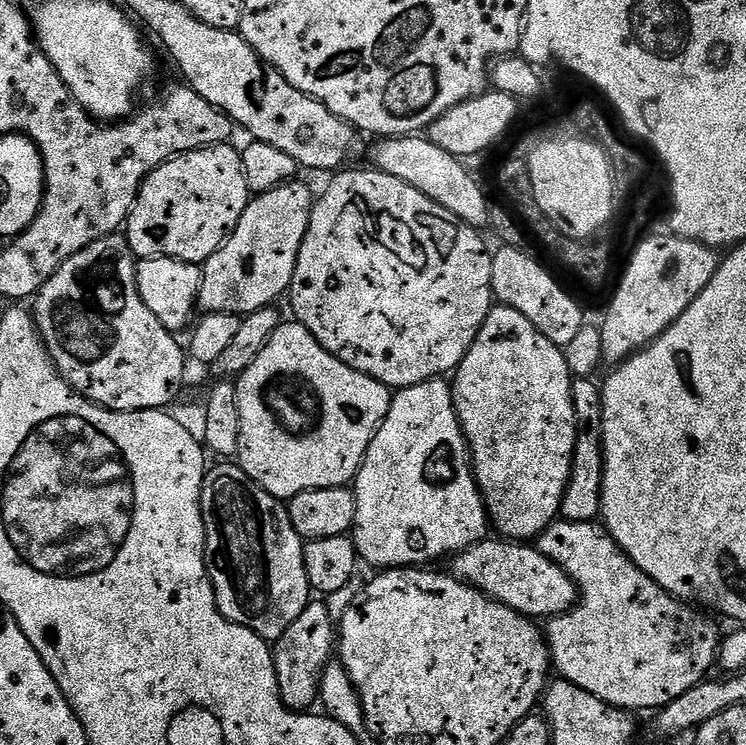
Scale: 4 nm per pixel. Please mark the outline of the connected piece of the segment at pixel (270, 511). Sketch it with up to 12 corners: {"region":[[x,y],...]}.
{"region":[[235,463],[207,469],[221,614],[275,642],[306,610],[305,541]]}

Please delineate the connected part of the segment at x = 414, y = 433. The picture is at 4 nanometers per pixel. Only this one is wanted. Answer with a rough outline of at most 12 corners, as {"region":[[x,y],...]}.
{"region":[[452,386],[399,389],[356,473],[376,570],[489,535]]}

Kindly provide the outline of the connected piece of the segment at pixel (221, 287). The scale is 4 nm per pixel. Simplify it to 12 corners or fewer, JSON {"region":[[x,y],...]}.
{"region":[[314,192],[253,195],[202,265],[201,313],[241,318],[292,286]]}

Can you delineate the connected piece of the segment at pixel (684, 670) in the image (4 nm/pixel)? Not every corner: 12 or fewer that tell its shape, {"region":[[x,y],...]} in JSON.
{"region":[[603,523],[534,546],[575,582],[547,621],[563,679],[625,710],[704,683],[713,617]]}

